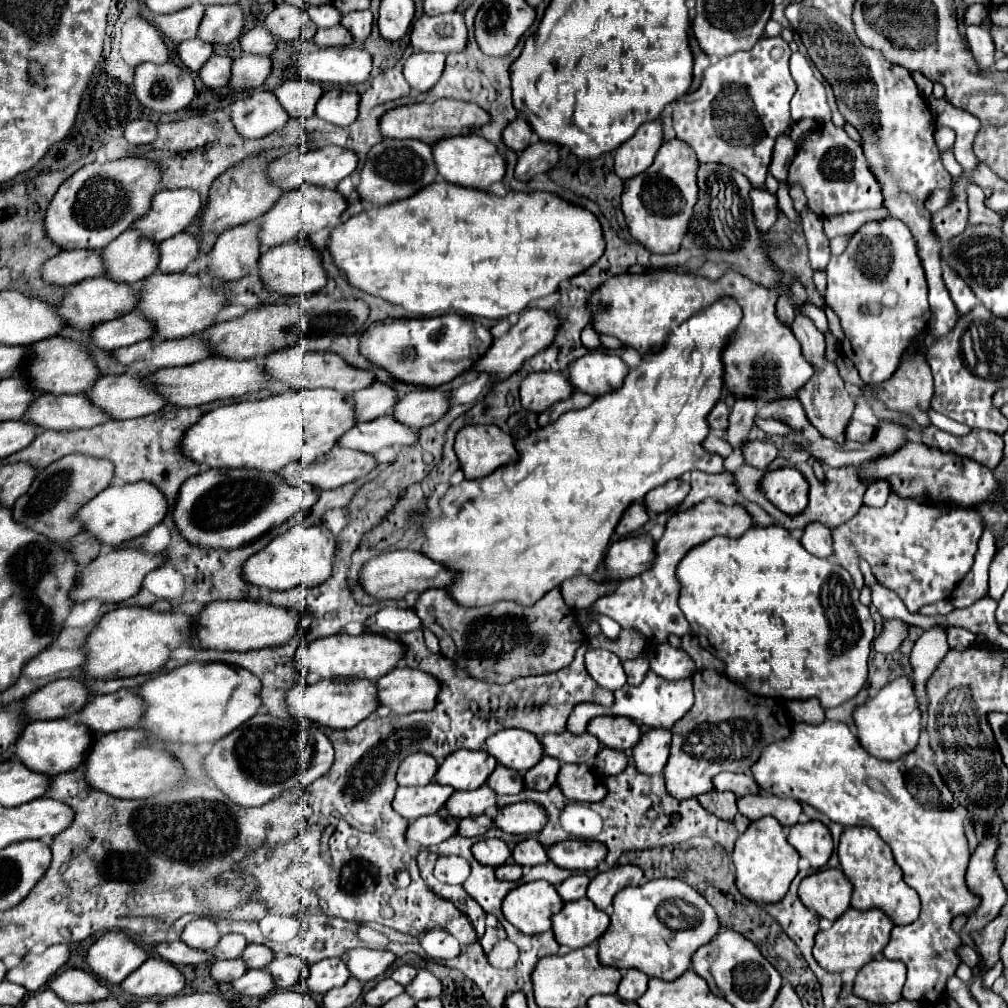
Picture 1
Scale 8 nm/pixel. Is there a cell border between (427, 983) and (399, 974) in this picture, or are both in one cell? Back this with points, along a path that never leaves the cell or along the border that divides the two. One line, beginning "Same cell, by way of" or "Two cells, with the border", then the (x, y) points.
Two cells, with the border (405, 988), (408, 988), (408, 985), (412, 983), (412, 981), (414, 981), (416, 975), (418, 974), (419, 967)

